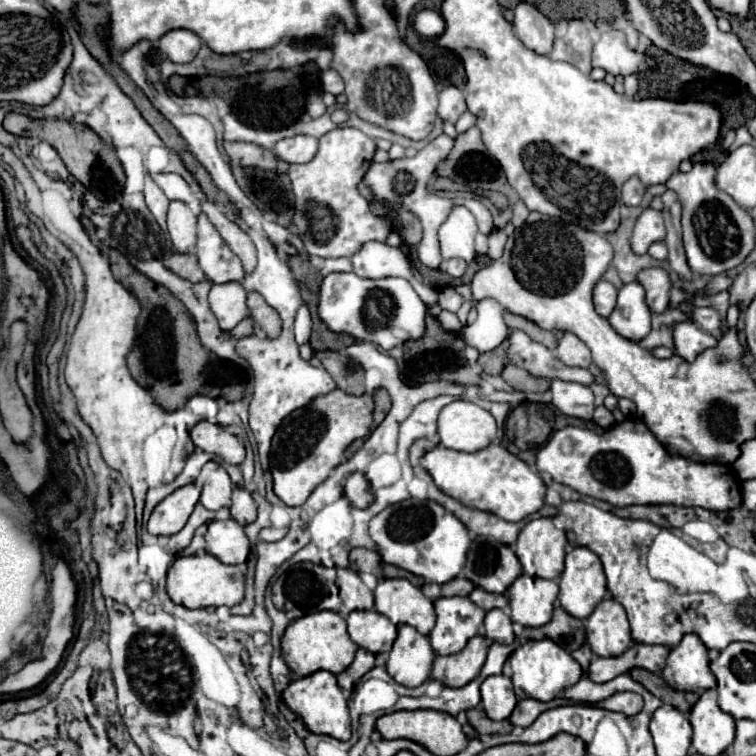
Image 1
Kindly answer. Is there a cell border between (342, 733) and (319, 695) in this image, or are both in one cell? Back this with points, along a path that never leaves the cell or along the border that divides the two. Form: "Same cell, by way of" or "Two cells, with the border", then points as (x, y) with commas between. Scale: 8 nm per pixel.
Same cell, by way of (329, 714)

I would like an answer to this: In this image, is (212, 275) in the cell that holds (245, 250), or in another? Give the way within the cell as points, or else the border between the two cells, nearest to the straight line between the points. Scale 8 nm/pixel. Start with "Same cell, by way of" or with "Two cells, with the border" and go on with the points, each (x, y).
Two cells, with the border (205, 213), (211, 220), (211, 223), (217, 228), (219, 235), (229, 245), (231, 251), (239, 257), (246, 274)

